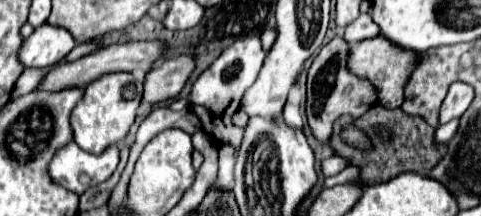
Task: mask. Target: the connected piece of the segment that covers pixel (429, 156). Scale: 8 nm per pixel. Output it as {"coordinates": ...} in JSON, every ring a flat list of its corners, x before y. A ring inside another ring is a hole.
{"coordinates":[[375,105,371,107,365,115,361,115,359,119,353,121,353,127,365,131,365,135,369,135,369,141,373,143,373,147,367,151,367,149,355,149,351,145,347,145,343,139,341,139,341,131,343,127,351,125,351,117,349,115,343,115,335,121,335,127,333,127,333,135,331,135,331,147,335,149,337,155,345,157,351,161,351,165,359,165,361,167,361,177,359,177,359,183,363,183,365,187,367,185,373,185,373,183,381,183,381,181,389,181,405,171,415,171,415,173,429,173,437,163,439,159,443,159,443,153,447,149,447,143,439,145,435,143,435,131,431,125,427,125,423,121,423,117,417,117,417,115,407,115,403,109,387,109,383,105],[375,125,385,125,391,129,393,133,393,139,391,141,381,141,373,129]]}

